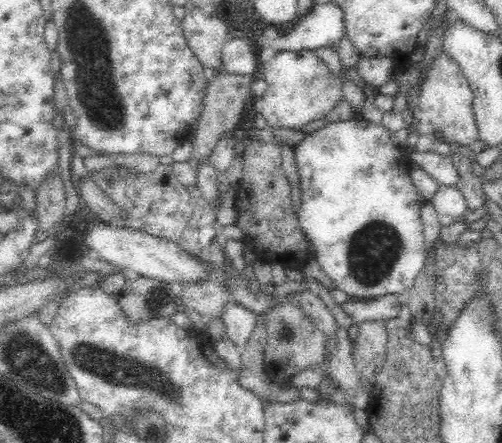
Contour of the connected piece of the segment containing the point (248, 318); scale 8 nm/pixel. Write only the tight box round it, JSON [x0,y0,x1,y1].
[221,300,256,350]

